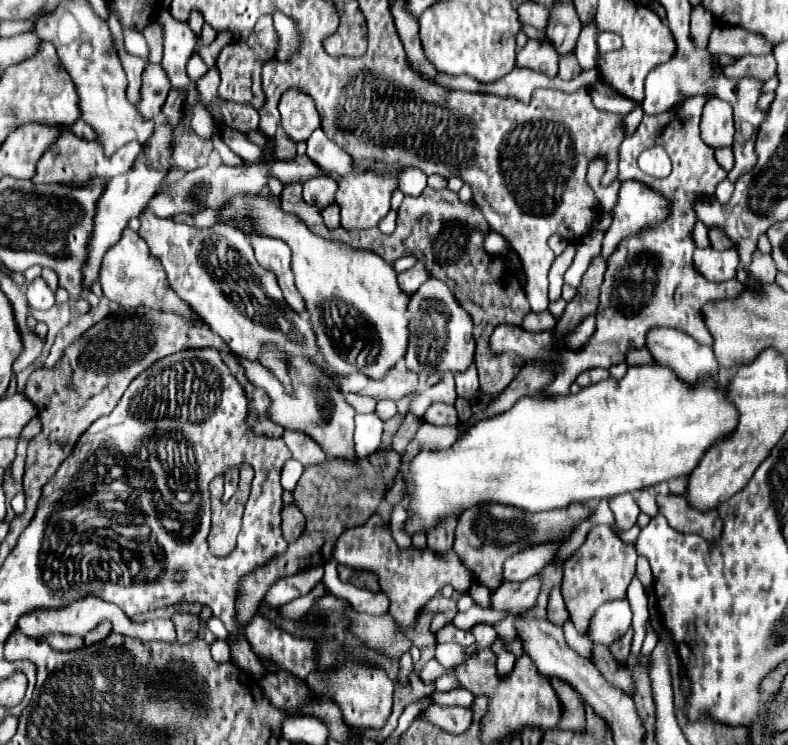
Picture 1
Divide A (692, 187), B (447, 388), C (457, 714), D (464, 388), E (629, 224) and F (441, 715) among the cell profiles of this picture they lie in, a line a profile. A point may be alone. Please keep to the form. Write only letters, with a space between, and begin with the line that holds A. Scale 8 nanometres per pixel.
A
B
C F
D
E

